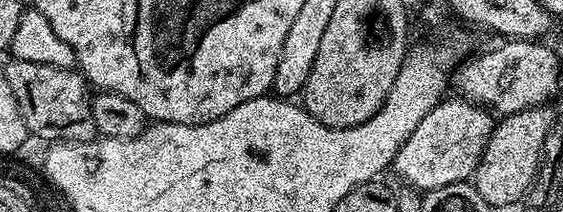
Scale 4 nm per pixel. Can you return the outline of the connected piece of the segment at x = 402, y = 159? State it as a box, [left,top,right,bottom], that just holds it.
[394,99,494,191]

